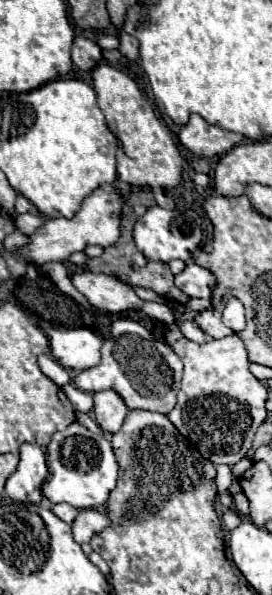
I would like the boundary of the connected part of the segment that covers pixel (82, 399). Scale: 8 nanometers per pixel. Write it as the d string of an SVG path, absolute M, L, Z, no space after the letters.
M72 383L64 385L64 393L66 397L74 403L76 411L82 411L82 413L88 413L92 409L92 393L86 393L86 391L80 391L78 387L74 387Z

